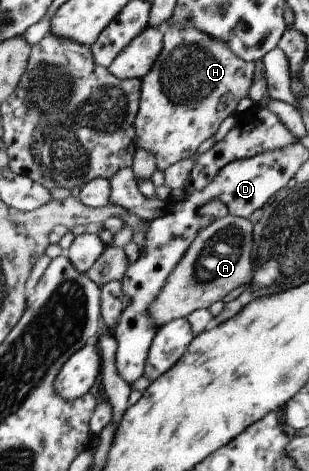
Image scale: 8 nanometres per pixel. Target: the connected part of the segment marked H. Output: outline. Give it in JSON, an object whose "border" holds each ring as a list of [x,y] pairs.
{"border":[[[175,24],[165,27],[164,34],[163,54],[154,69],[142,78],[140,110],[136,118],[138,148],[155,154],[158,170],[163,172],[177,162],[193,159],[205,139],[213,138],[222,122],[235,114],[239,102],[249,96],[249,90],[255,84],[255,62],[239,58],[226,42],[211,38],[198,26]]]}

